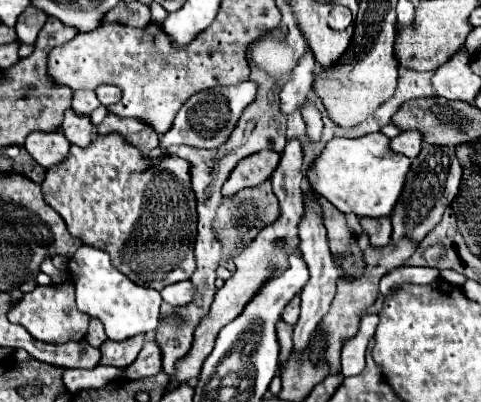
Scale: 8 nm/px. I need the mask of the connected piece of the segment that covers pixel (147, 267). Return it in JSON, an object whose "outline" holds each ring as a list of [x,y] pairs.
{"outline":[[[98,135],[90,147],[70,147],[70,157],[50,167],[42,183],[46,203],[54,207],[66,221],[70,235],[78,237],[82,245],[108,251],[112,263],[134,283],[164,289],[170,283],[186,281],[192,277],[194,263],[194,239],[196,239],[196,199],[190,187],[190,163],[178,155],[170,155],[162,149],[156,155],[144,155],[132,143],[126,143],[122,135]]]}

